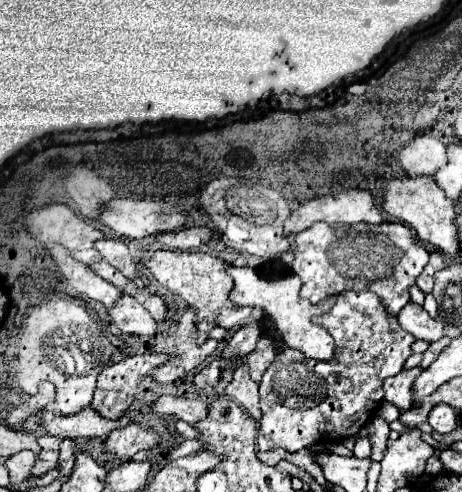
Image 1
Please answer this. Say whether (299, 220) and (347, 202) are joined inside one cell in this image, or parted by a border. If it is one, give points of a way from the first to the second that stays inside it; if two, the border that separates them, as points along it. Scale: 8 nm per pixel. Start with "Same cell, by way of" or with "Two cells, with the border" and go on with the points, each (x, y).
Same cell, by way of (323, 208)

